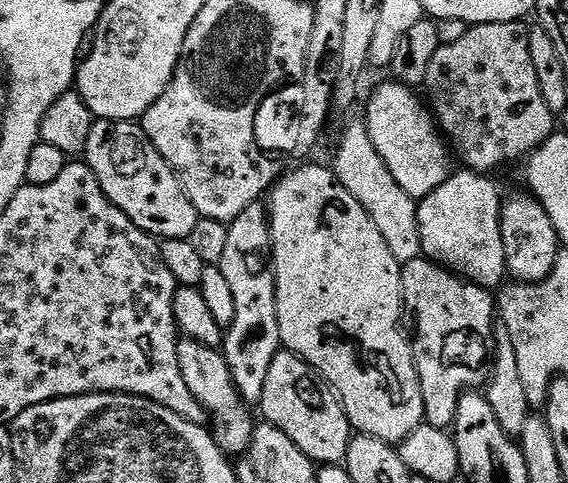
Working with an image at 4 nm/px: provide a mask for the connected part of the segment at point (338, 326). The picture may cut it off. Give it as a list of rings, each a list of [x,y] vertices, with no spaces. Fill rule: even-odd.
[[[308,162],[306,165],[299,165],[296,171],[288,170],[276,182],[269,192],[269,198],[265,203],[265,210],[269,216],[269,246],[271,258],[269,266],[275,272],[275,304],[277,305],[277,325],[279,326],[279,341],[286,350],[304,359],[318,374],[324,383],[328,384],[332,391],[339,396],[339,404],[343,407],[343,412],[347,415],[347,420],[358,434],[377,437],[381,441],[392,445],[398,445],[424,423],[423,414],[425,405],[421,397],[421,381],[415,368],[415,352],[412,344],[403,336],[403,331],[399,328],[399,322],[405,319],[403,309],[403,272],[401,264],[395,260],[393,253],[389,253],[389,245],[385,245],[385,237],[381,237],[377,225],[361,209],[357,197],[349,193],[339,184],[339,178],[335,175],[330,166],[318,167],[317,164]]]

